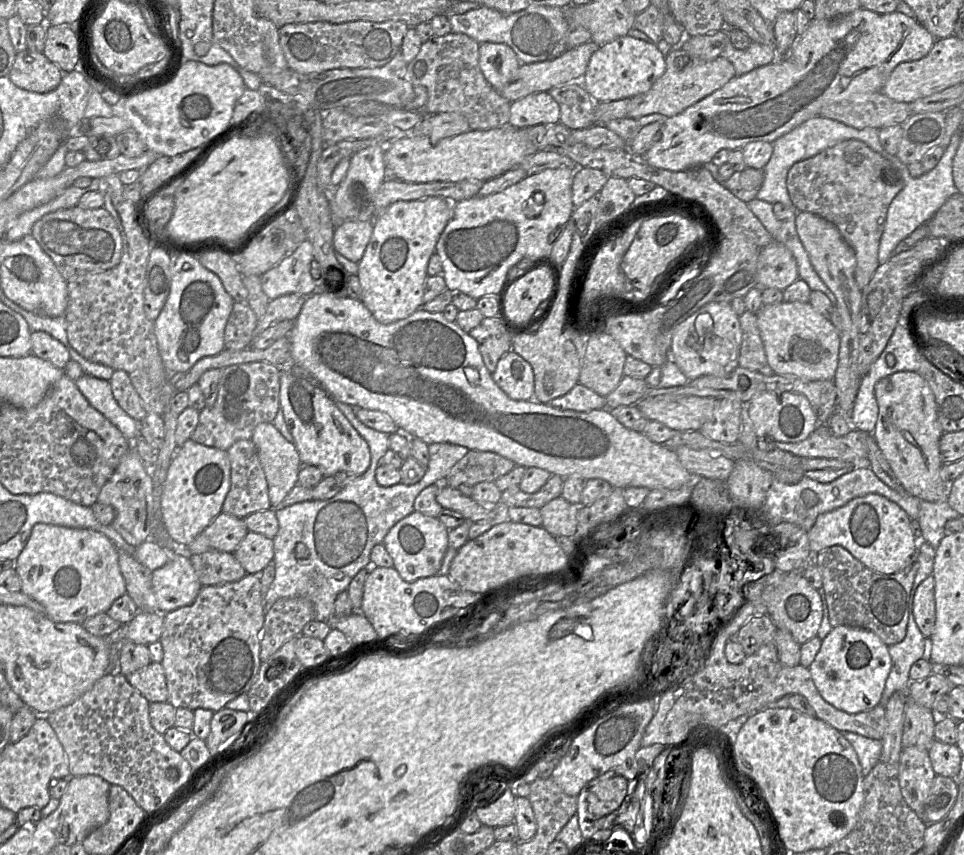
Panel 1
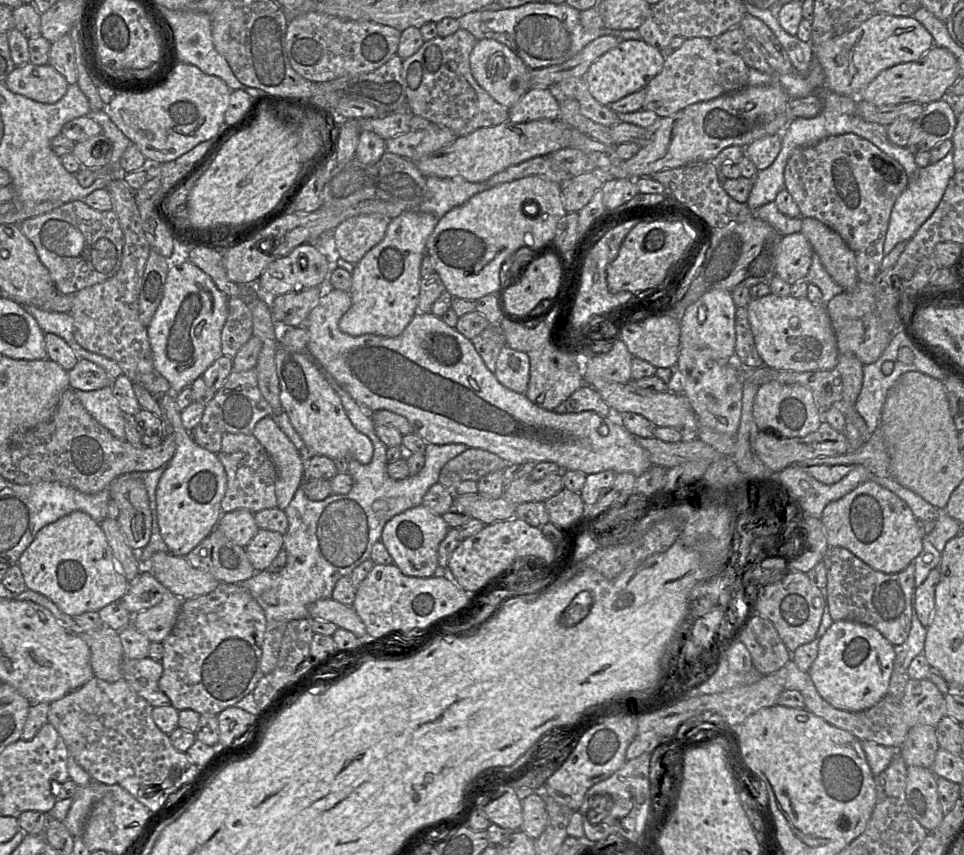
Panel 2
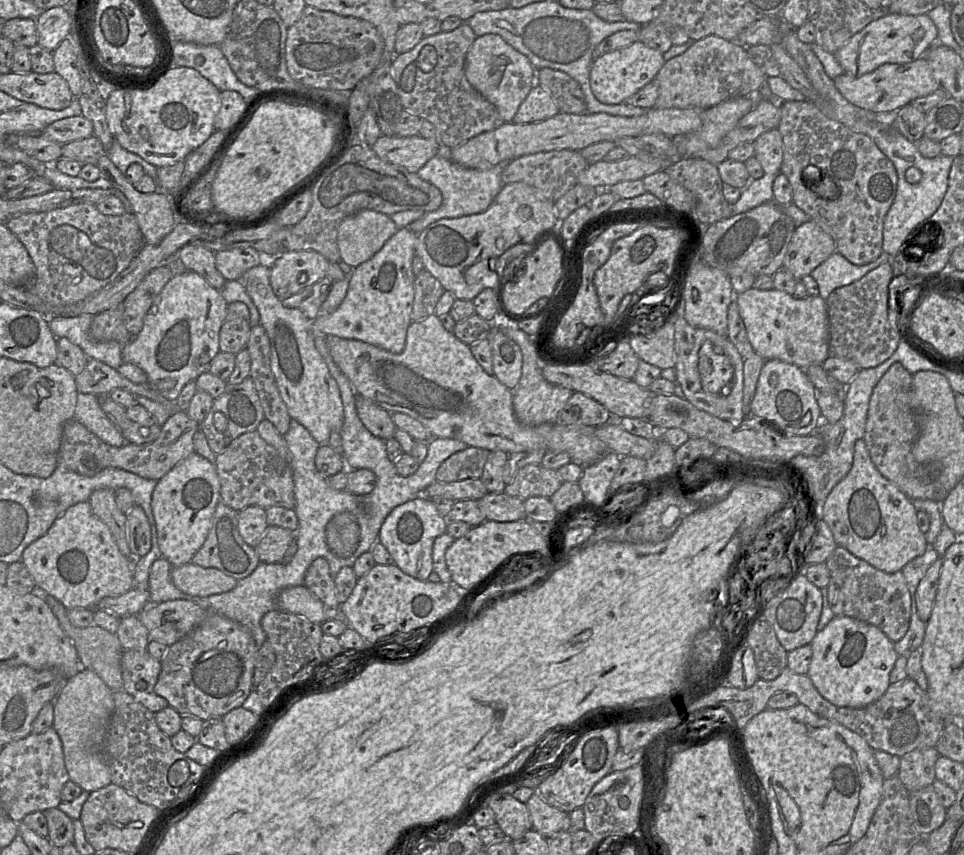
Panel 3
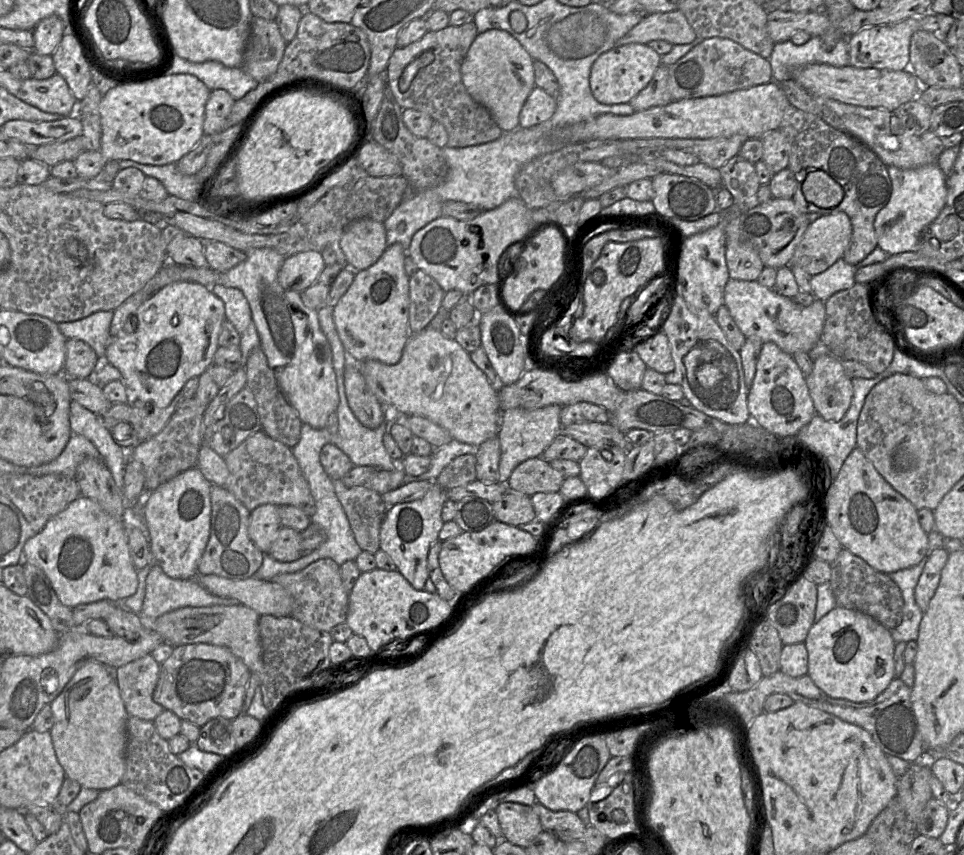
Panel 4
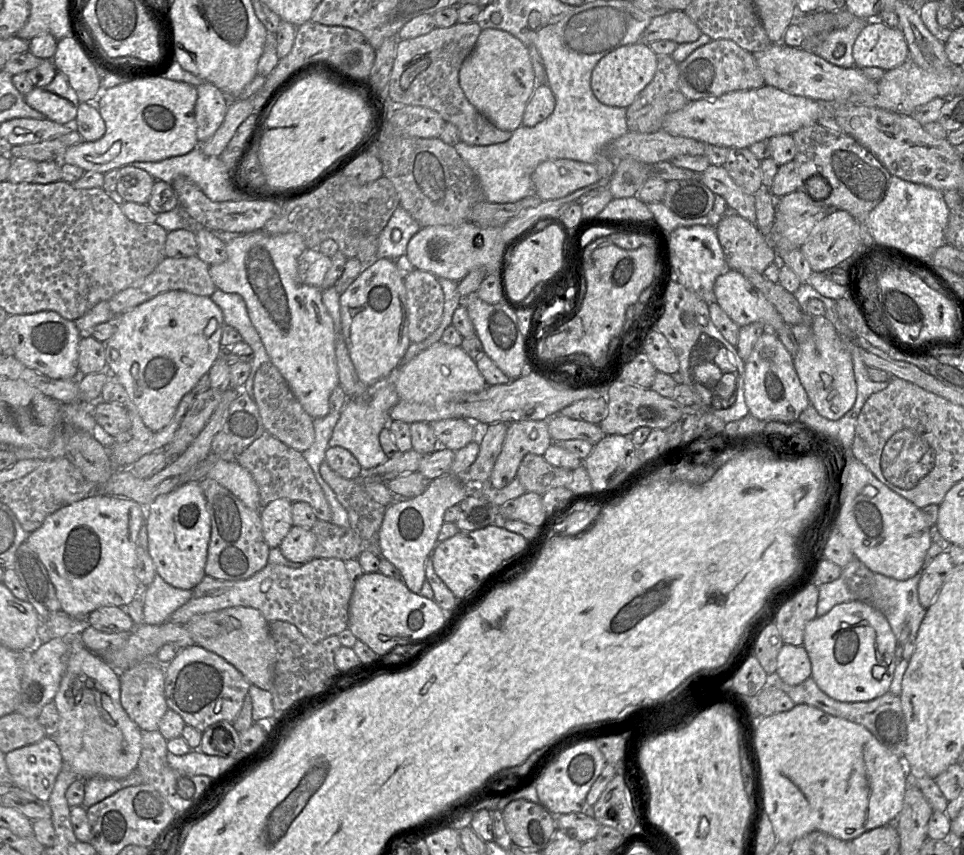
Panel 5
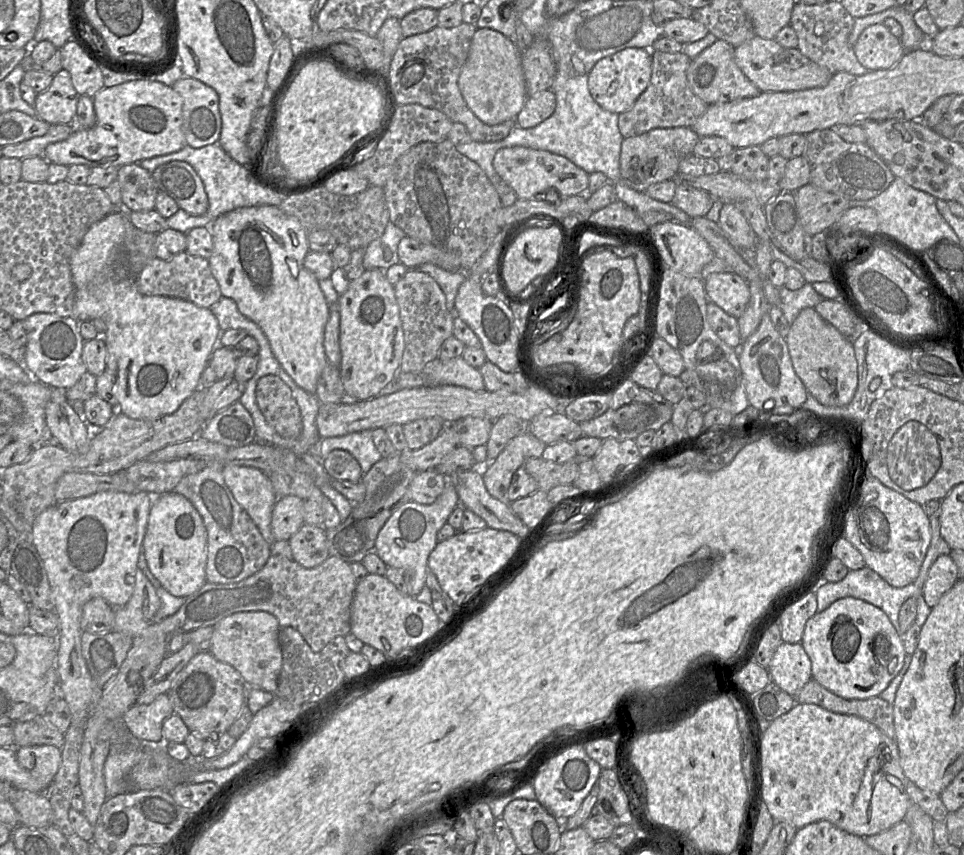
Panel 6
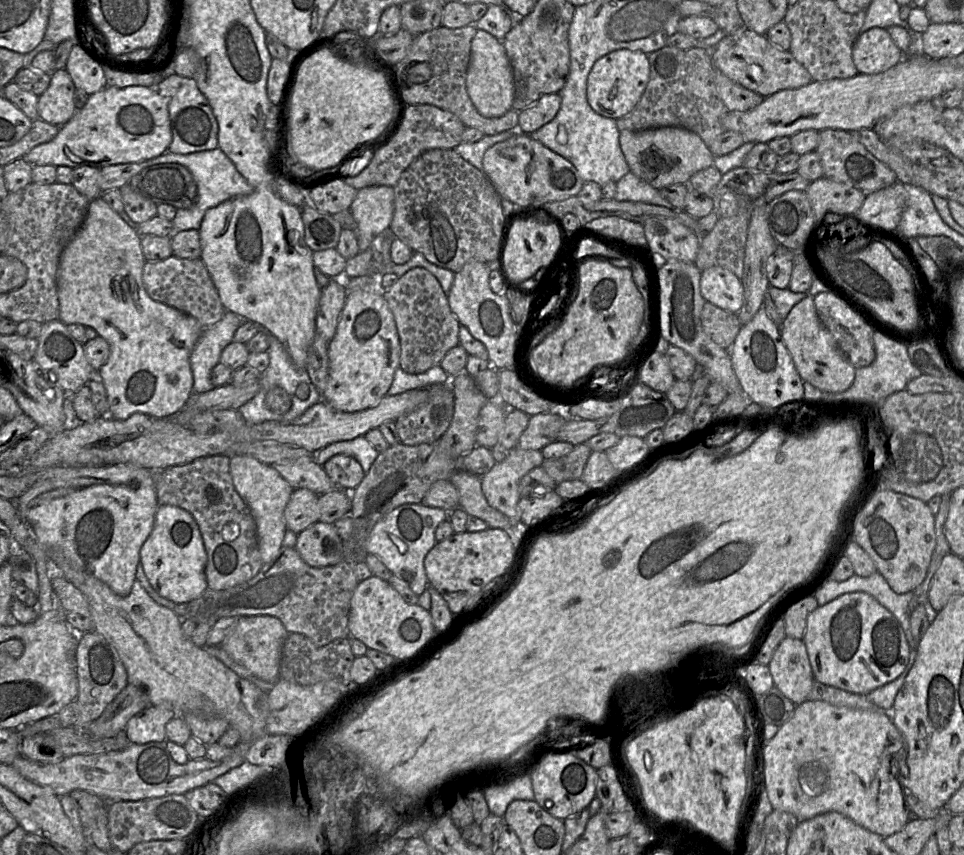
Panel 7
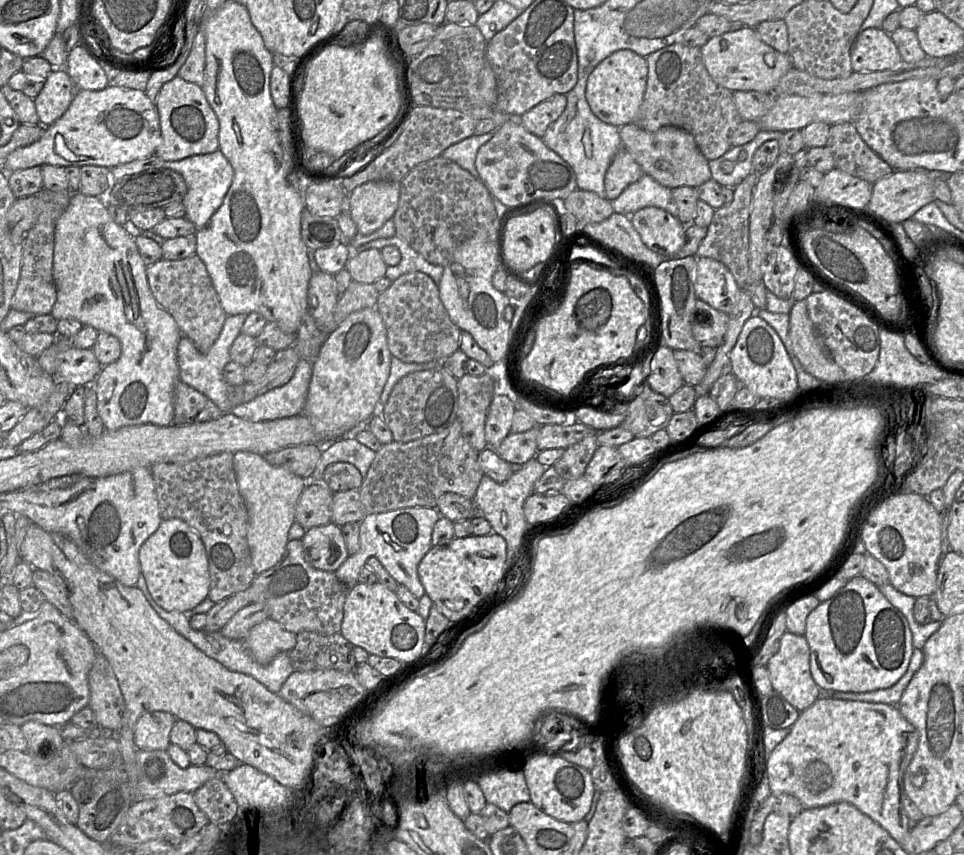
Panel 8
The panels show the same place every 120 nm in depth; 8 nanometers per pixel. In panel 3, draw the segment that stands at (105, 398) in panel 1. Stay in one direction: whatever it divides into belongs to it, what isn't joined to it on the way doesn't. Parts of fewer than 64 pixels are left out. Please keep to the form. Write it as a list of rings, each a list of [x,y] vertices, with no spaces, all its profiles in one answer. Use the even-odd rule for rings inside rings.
[[[78,392],[74,418],[111,446],[121,447],[127,443],[119,428],[102,410],[96,394]]]

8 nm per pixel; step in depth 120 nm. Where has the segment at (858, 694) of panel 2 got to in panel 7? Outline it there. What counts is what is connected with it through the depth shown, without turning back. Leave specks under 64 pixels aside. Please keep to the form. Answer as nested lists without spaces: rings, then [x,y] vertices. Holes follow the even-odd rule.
[[[864,592],[847,593],[818,606],[807,617],[802,641],[814,680],[861,695],[899,677],[908,663],[911,650],[897,618]]]

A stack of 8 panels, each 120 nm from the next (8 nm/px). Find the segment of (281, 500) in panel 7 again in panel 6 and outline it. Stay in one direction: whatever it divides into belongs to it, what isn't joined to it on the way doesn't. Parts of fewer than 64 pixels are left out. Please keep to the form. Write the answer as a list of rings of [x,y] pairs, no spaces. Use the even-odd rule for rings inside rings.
[[[227,464],[222,469],[223,479],[237,503],[250,516],[263,539],[273,544],[271,514],[277,501],[268,476],[261,470]]]

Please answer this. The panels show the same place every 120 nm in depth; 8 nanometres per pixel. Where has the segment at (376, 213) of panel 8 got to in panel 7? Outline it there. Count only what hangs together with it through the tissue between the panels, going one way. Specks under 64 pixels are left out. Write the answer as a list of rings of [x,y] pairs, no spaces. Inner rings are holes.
[[[368,186],[358,190],[349,210],[356,222],[359,252],[372,247],[372,241],[385,233],[394,213],[394,188]]]

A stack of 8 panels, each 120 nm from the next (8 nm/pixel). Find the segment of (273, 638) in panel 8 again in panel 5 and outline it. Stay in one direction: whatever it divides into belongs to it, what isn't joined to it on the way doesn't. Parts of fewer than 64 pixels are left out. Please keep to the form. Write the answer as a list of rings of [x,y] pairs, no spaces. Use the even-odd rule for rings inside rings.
[[[247,607],[225,608],[194,616],[184,626],[194,645],[219,655],[252,685],[270,691],[276,663],[276,647],[269,632],[269,623],[258,610]]]

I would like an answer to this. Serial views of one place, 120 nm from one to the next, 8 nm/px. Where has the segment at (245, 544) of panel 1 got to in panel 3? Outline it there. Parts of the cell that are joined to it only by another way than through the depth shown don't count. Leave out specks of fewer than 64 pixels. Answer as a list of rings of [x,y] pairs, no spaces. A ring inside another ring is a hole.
[[[271,526],[268,527],[254,550],[261,563],[280,563],[286,553],[291,541],[293,532]]]

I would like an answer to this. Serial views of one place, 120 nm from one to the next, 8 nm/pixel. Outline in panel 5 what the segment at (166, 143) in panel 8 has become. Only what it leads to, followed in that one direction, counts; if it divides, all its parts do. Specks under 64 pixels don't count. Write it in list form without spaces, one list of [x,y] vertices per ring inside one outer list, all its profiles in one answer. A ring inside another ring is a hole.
[[[202,83],[196,88],[196,136],[198,142],[206,142],[221,126],[229,107],[229,100],[220,89],[211,83]]]

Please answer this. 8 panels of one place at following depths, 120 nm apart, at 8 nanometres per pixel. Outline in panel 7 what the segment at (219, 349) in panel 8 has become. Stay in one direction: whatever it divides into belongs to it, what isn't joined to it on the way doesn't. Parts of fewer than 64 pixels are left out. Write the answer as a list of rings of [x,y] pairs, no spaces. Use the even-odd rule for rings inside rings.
[[[225,311],[217,323],[203,327],[191,355],[193,392],[204,393],[214,388],[212,369],[220,363],[223,349],[233,341],[234,334],[244,319],[236,313]]]

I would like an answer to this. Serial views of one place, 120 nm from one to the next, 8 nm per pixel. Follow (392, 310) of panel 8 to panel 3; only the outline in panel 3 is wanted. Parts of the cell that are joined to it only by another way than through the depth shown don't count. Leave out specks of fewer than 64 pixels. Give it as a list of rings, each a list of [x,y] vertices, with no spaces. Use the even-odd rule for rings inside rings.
[[[426,269],[414,280],[414,303],[411,322],[417,322],[435,314],[436,305],[445,289]]]

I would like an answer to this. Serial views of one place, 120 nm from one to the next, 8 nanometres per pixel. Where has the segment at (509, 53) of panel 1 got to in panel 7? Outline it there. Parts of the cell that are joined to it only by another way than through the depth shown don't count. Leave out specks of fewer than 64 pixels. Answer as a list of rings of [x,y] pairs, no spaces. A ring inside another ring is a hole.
[[[481,29],[476,31],[471,42],[466,88],[475,108],[486,118],[500,117],[512,109],[514,100],[513,71],[505,48],[502,41]]]

